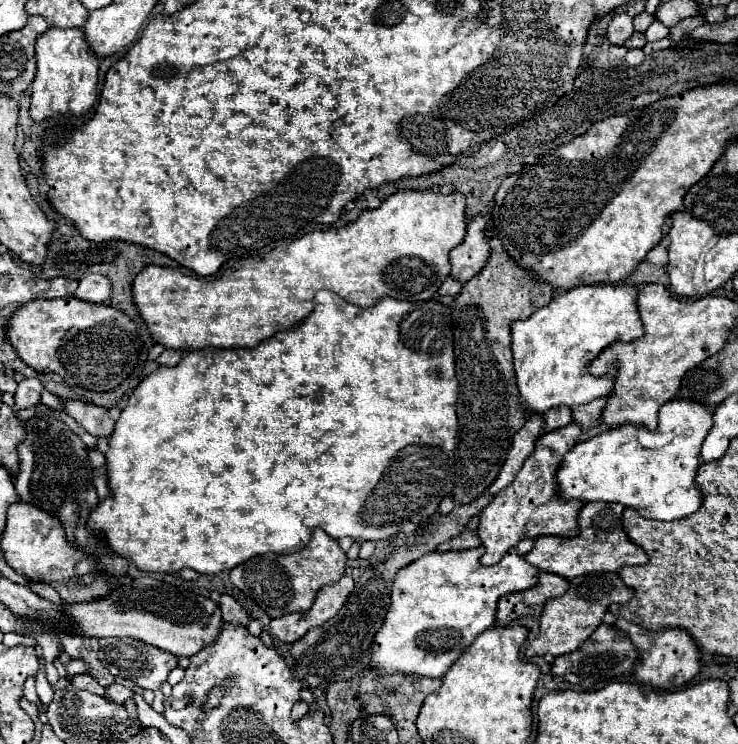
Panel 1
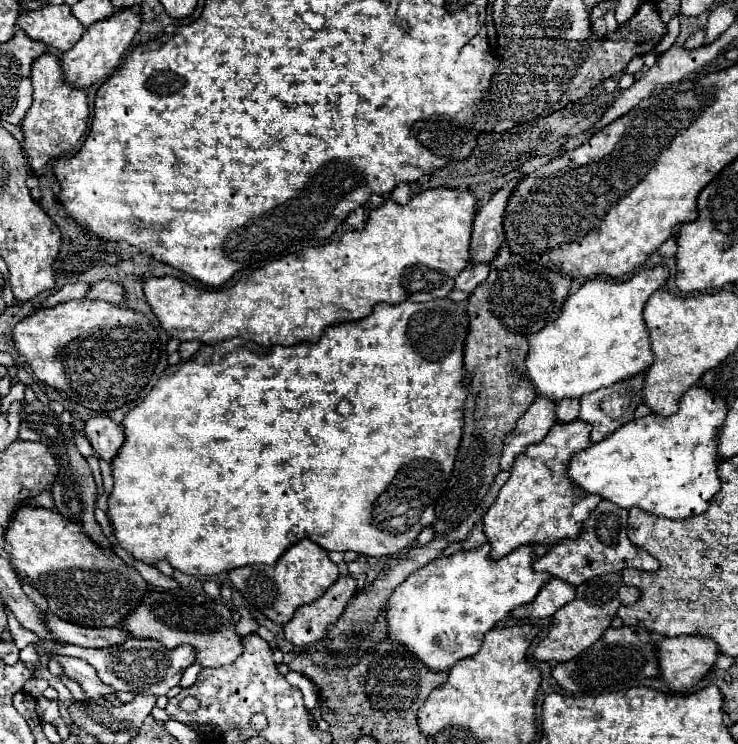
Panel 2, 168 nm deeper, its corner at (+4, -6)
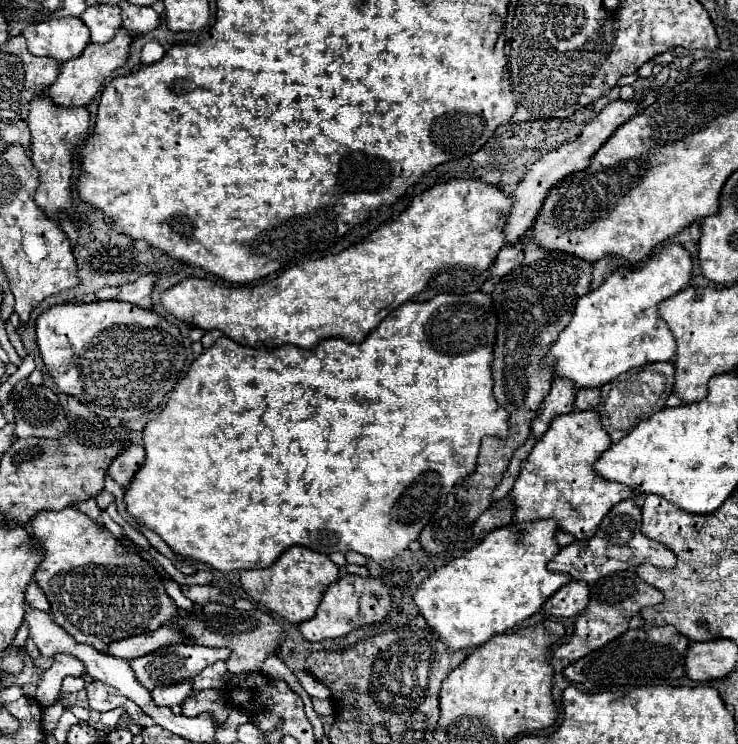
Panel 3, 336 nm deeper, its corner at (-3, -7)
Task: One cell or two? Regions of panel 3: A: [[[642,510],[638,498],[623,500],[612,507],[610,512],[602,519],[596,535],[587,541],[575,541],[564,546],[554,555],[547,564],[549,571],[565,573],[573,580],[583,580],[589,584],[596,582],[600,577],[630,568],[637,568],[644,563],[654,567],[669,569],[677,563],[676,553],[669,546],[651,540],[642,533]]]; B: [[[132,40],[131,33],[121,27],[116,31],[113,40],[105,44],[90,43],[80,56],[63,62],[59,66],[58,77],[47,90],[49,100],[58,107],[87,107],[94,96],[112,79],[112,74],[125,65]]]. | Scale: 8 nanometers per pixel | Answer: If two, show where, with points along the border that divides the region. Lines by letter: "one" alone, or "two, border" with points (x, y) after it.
A: one
B: one

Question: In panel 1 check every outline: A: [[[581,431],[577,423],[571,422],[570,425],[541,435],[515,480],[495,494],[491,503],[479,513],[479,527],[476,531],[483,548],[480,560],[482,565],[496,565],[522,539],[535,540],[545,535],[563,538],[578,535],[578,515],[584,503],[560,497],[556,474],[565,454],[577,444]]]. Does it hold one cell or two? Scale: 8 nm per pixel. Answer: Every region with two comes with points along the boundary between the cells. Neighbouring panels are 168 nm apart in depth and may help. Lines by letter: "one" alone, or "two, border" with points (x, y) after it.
A: one

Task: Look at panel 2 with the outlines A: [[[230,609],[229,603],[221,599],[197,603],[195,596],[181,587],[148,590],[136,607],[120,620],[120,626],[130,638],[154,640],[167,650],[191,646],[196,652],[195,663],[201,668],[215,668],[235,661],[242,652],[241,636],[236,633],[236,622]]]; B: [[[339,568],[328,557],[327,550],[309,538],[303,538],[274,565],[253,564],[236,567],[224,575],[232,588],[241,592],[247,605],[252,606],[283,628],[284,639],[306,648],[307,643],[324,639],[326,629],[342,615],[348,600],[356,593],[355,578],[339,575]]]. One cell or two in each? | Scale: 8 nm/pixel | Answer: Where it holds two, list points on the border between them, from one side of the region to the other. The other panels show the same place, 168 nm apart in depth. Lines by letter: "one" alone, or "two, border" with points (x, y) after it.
A: one
B: two, border (339, 575), (322, 595), (303, 604), (282, 626)

